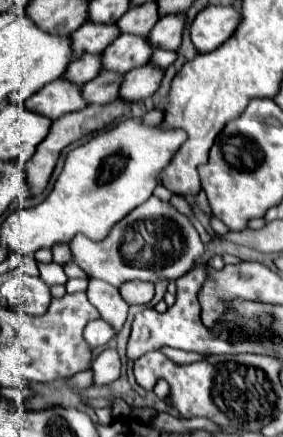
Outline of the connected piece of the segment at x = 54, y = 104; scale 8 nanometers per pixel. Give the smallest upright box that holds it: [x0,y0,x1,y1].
[21,79,87,121]

